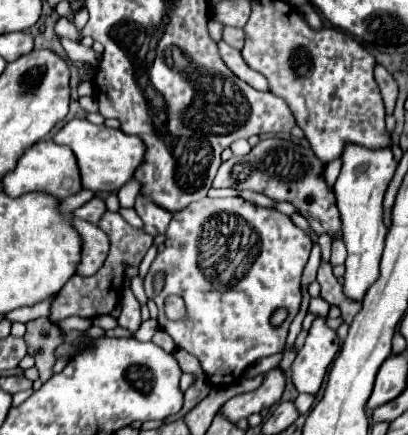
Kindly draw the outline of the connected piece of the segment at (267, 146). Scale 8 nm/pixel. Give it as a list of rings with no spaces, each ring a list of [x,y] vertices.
[[[271,138],[271,140],[261,140],[247,156],[237,158],[237,160],[227,160],[221,164],[213,186],[215,188],[245,188],[245,190],[253,190],[253,192],[261,192],[271,196],[275,202],[293,202],[297,206],[297,210],[309,220],[311,228],[317,234],[329,232],[331,238],[341,236],[341,220],[339,220],[339,210],[335,206],[335,196],[333,190],[325,184],[323,180],[323,168],[325,164],[321,164],[317,160],[315,154],[311,154],[311,148],[299,146],[297,154],[295,154],[297,146],[289,140],[281,140],[281,138]]]

